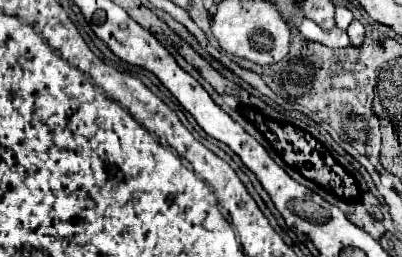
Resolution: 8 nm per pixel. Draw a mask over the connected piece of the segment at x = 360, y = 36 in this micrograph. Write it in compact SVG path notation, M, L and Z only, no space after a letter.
M352 20L352 24L348 26L348 36L350 36L350 42L352 46L360 46L362 40L364 40L364 26L358 22L358 20Z

